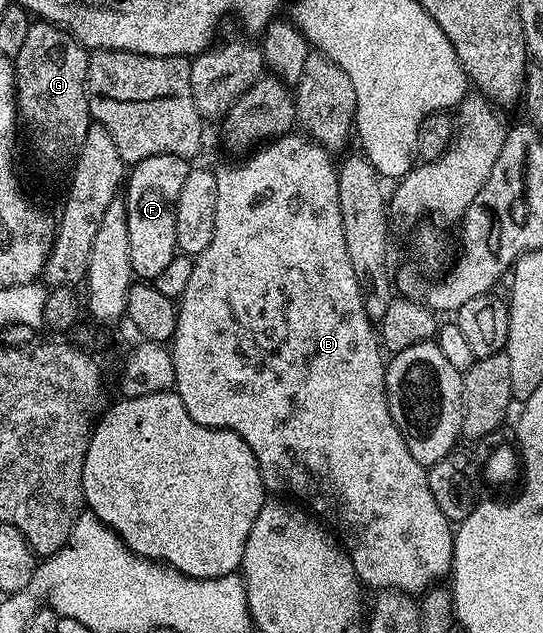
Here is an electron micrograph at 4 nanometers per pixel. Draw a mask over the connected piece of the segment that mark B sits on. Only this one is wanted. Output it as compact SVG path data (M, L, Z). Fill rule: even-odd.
M304 133L279 135L242 159L245 160L238 167L221 167L215 171L217 196L211 245L207 245L207 249L203 249L203 253L193 259L187 289L183 289L176 304L177 325L171 340L175 369L173 387L183 401L187 413L191 413L191 417L199 425L222 427L224 431L233 431L243 437L243 441L247 441L257 458L266 492L278 491L281 494L278 496L281 497L294 495L289 497L294 500L302 499L297 501L302 504L309 503L310 512L316 513L322 520L329 519L328 526L339 536L341 546L353 562L357 578L366 588L403 591L407 595L420 596L434 585L440 584L444 580L441 578L444 575L446 578L452 572L455 527L447 517L443 517L443 509L435 505L428 470L422 463L415 461L415 457L411 457L411 449L407 449L407 441L403 441L403 433L399 433L391 417L385 388L387 359L379 342L378 328L365 308L359 277L355 277L351 257L347 257L347 237L343 237L343 213L339 213L337 167L329 160L332 159L330 152L314 143Z

